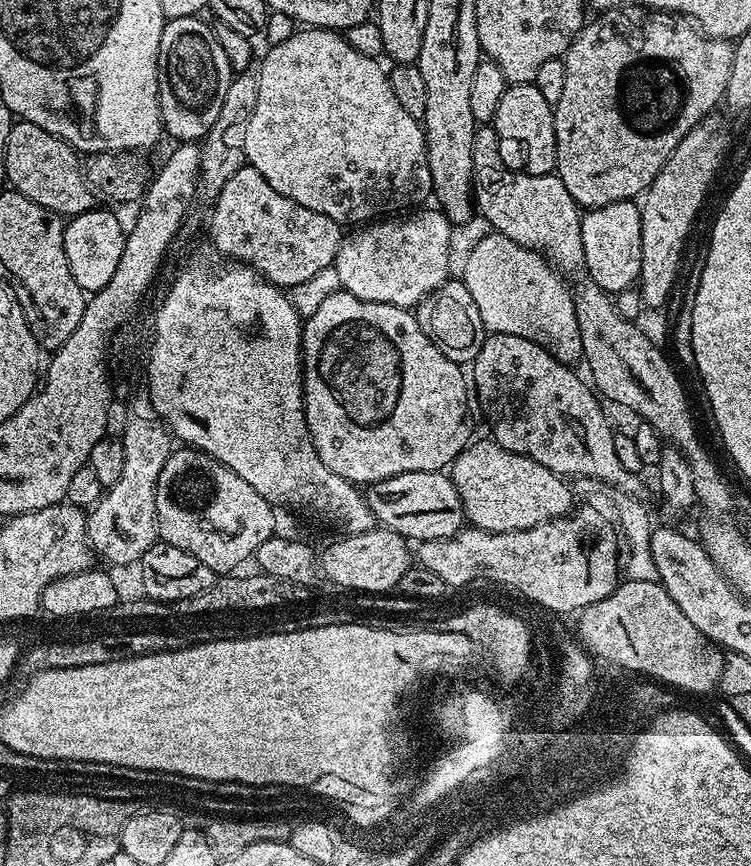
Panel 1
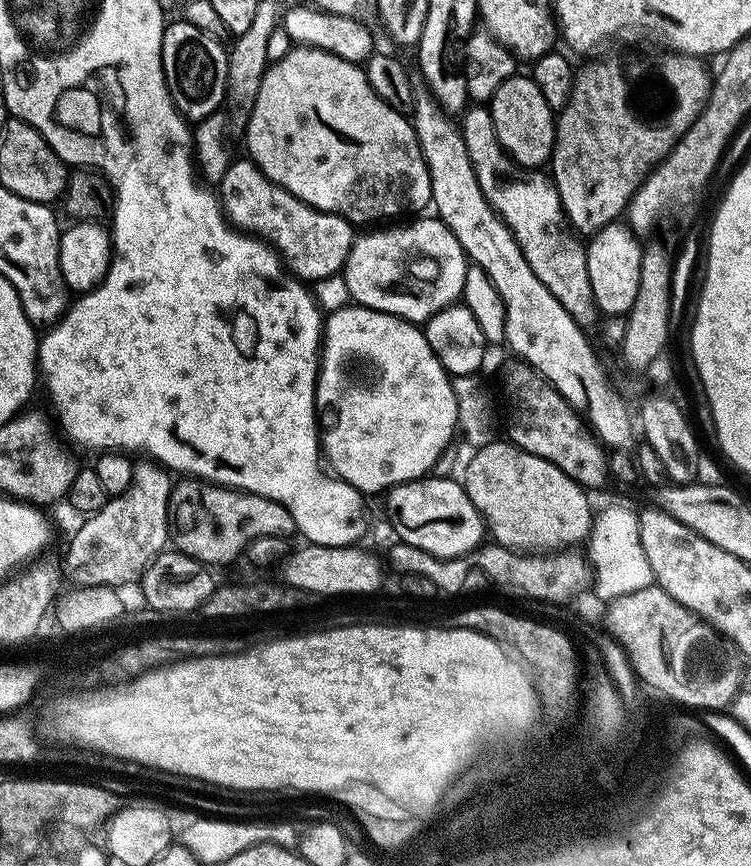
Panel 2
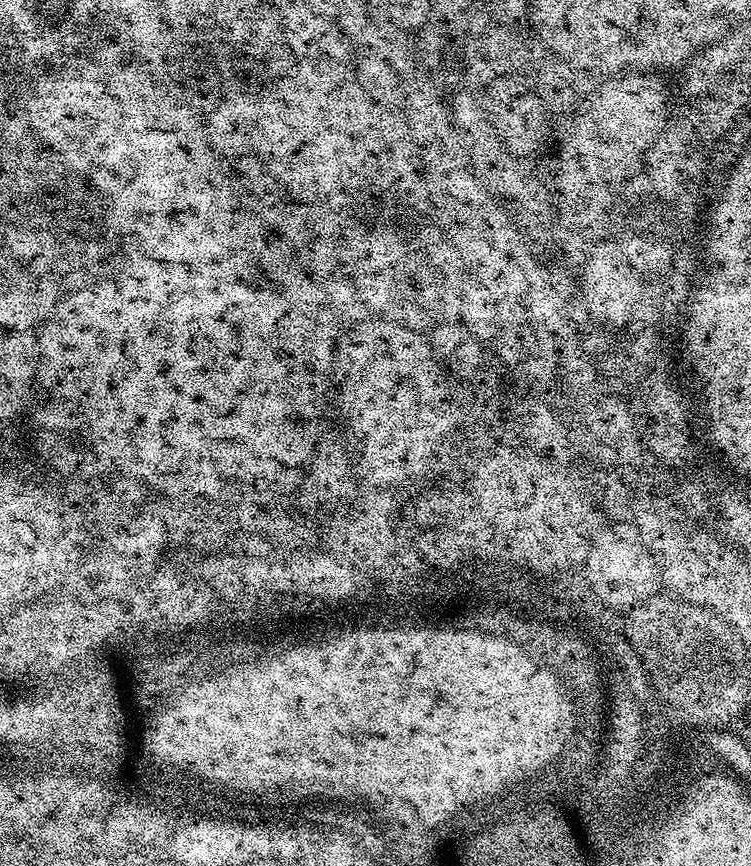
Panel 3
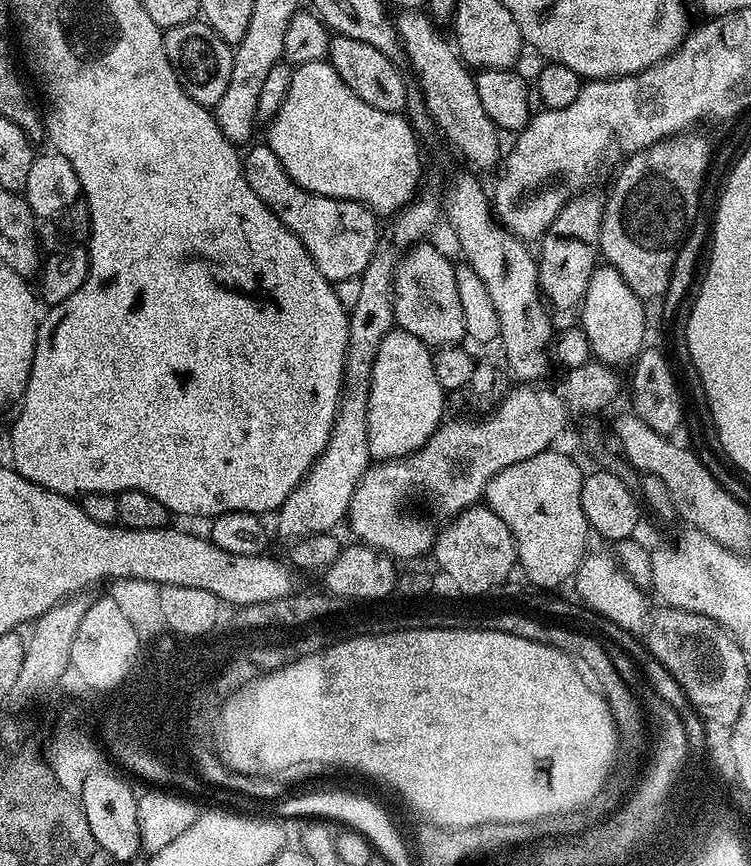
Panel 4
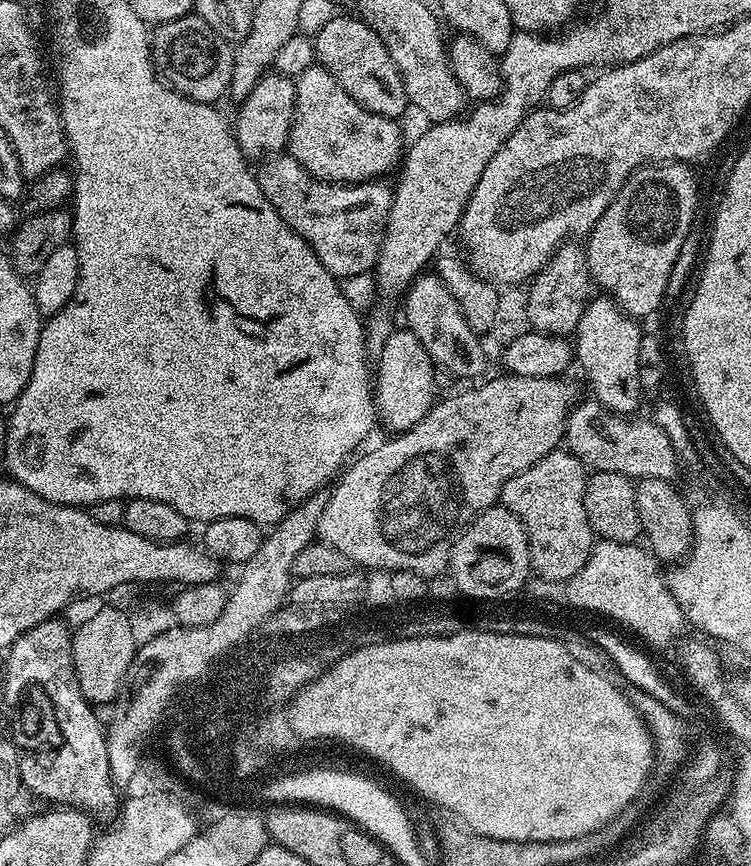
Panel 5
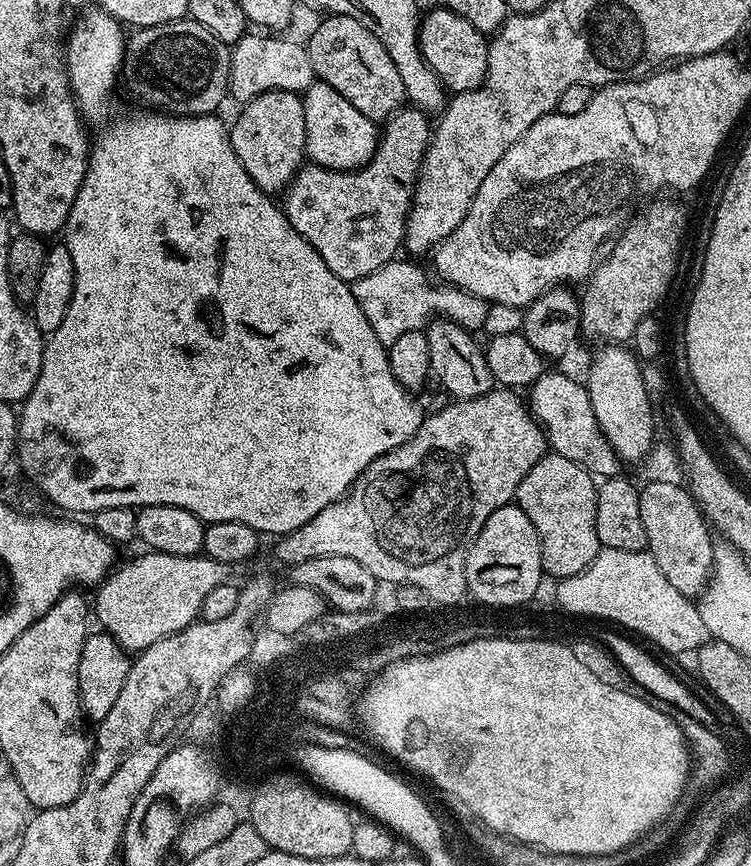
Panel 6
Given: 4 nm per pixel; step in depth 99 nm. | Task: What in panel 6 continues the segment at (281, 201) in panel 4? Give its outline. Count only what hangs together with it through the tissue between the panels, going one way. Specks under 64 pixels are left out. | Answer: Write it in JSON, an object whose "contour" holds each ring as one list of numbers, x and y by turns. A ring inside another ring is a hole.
{"contour":[[401,106,383,121,374,154,367,164,353,168,350,172,339,172,323,168,311,162,305,163,296,171,293,180,282,193,282,207,290,226,322,254,322,262,334,270,338,278,346,281,357,280,366,274,374,274,378,266,397,259,404,242,404,230,408,221,408,211,412,208,412,189,416,177,420,175,420,164,432,138,429,117,415,106]]}

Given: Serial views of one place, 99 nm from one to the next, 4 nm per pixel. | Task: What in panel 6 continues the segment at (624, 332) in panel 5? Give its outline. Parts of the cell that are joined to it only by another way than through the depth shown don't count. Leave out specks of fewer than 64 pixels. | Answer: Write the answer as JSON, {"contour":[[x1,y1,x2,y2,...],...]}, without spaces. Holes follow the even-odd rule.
{"contour":[[608,342,601,348,604,349,593,358,588,368,586,387,590,394,590,406,594,406,594,418,598,418,598,426,602,434,606,434,617,456,625,465,636,464,651,450,652,441,658,436,653,431,652,420,648,420,648,384,640,369,641,361,631,347]]}

